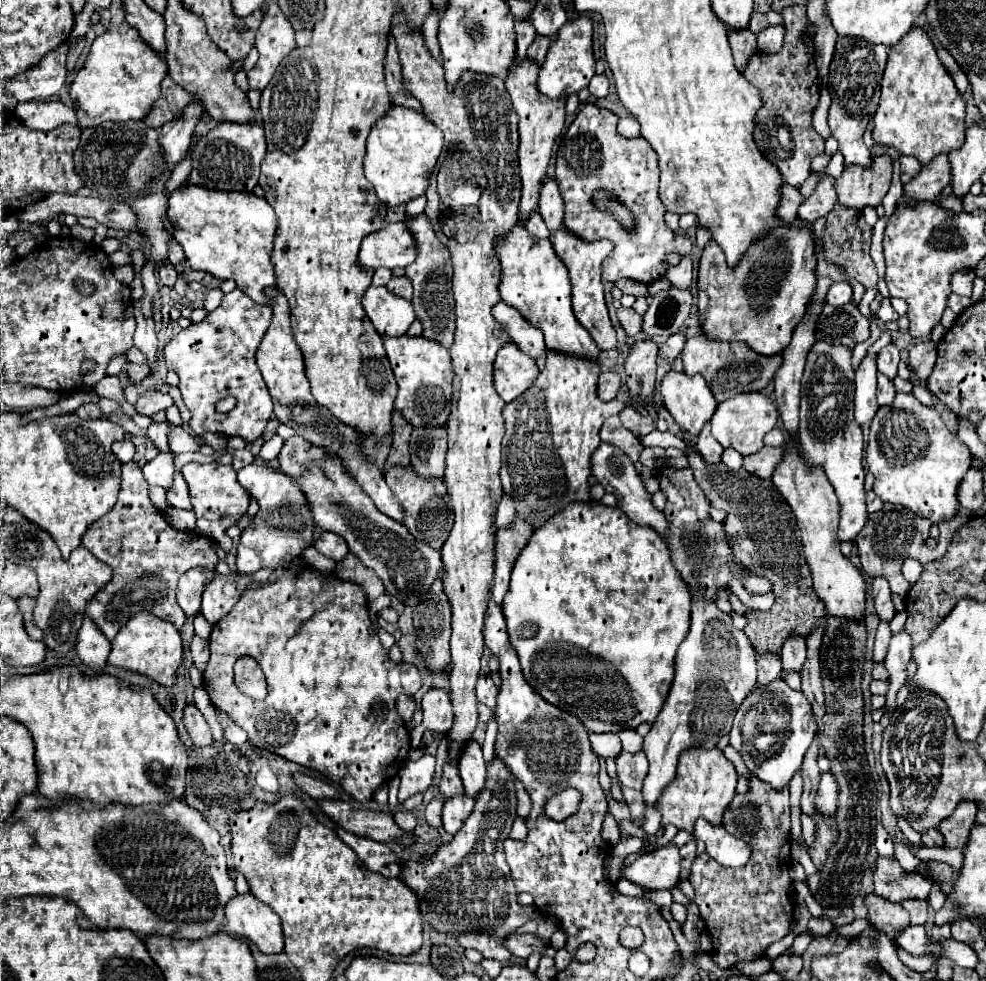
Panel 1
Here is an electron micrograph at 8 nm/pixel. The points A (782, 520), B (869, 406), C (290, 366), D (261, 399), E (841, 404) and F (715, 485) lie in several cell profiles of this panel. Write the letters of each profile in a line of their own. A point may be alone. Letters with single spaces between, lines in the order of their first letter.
A F
B
C
D
E

